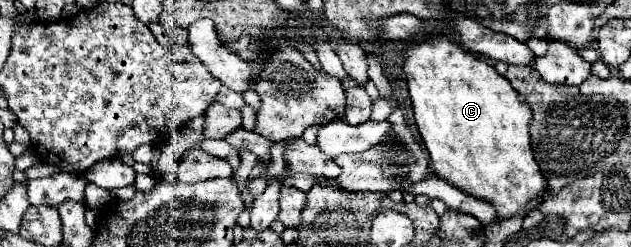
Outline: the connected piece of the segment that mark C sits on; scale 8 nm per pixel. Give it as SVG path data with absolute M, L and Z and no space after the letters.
M446 37L426 39L416 47L406 49L404 71L414 107L416 125L426 143L426 149L430 153L430 163L438 179L448 181L450 185L458 187L460 191L476 199L488 201L496 209L498 219L514 217L520 213L526 215L528 213L526 205L530 201L544 199L548 195L544 175L540 173L534 161L534 153L530 147L528 123L532 111L514 91L514 87L506 81L506 77L498 75L494 67L488 65L484 59L474 57L472 53L464 51L460 45L452 43Z

